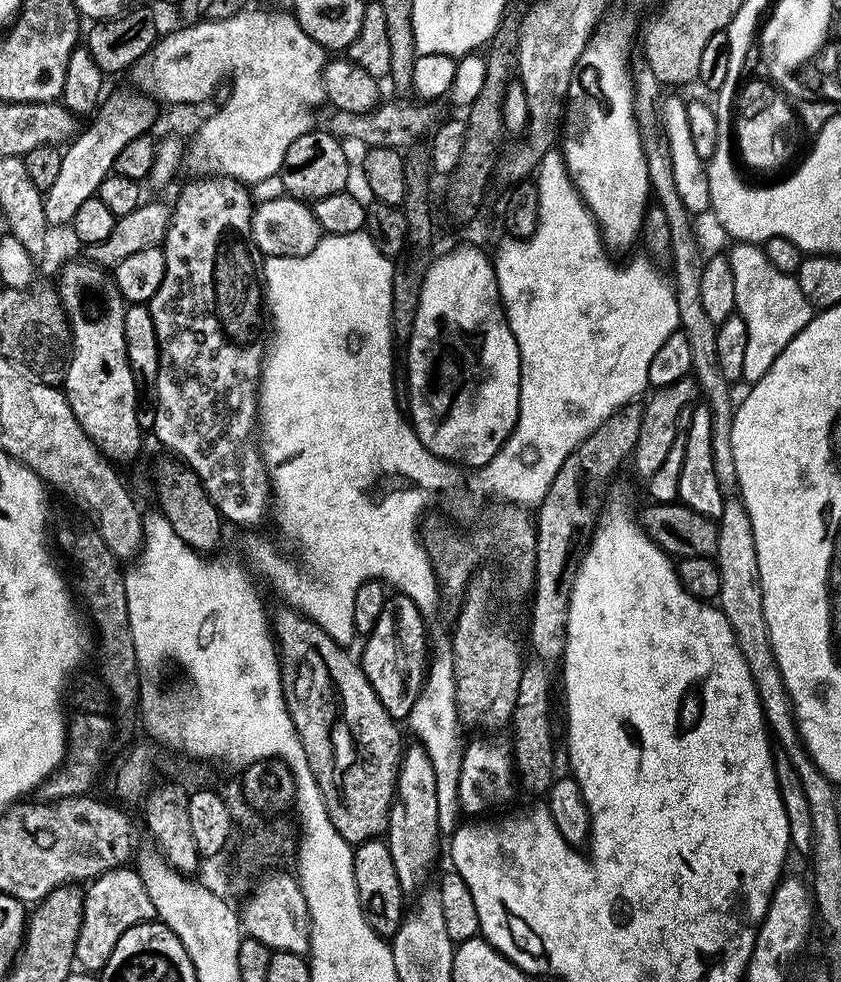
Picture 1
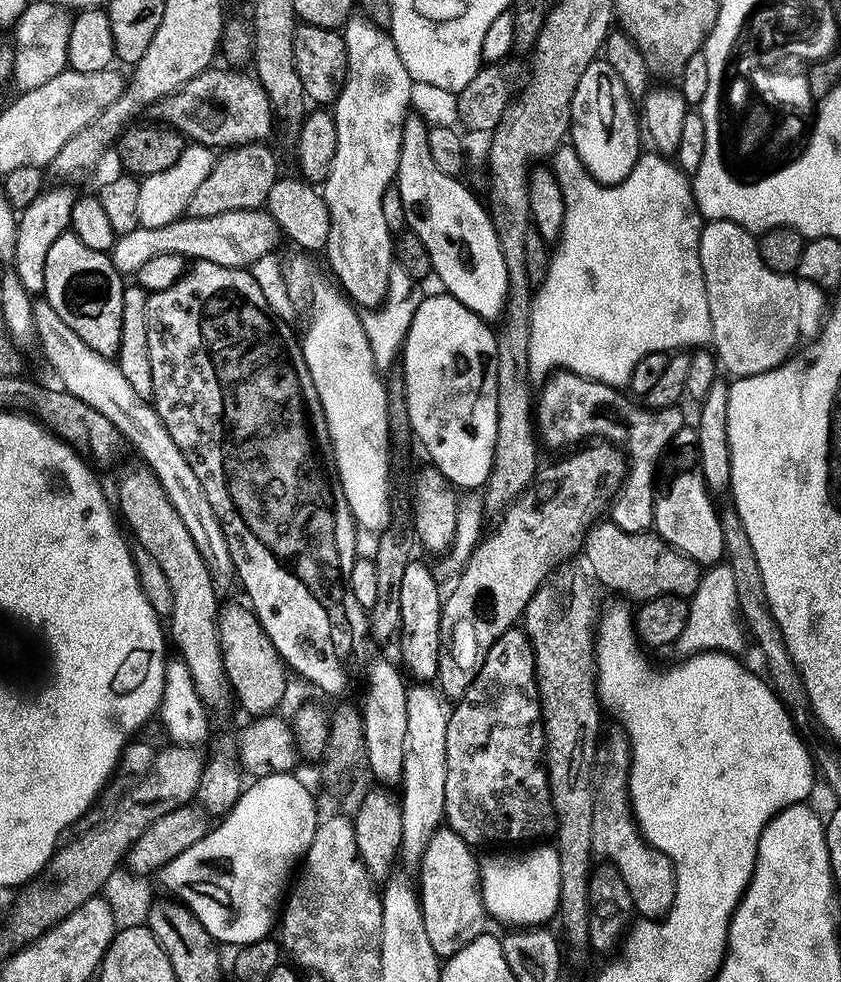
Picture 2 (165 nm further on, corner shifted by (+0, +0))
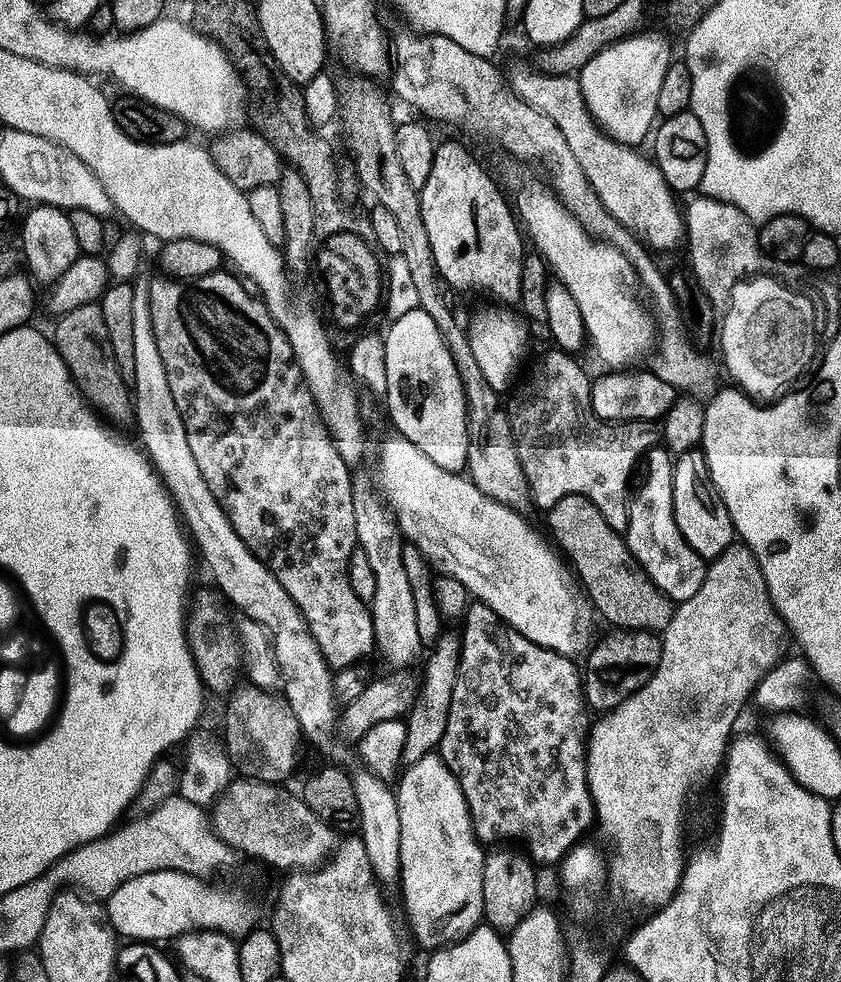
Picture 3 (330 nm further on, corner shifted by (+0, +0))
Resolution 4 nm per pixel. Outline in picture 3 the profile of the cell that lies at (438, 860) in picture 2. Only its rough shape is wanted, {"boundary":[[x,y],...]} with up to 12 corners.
{"boundary":[[436,752],[399,773],[400,879],[427,950],[481,927],[485,849]]}

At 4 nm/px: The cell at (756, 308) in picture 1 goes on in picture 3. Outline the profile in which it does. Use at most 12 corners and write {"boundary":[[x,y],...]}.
{"boundary":[[725,200],[686,204],[689,267],[717,308],[757,275],[755,223]]}

